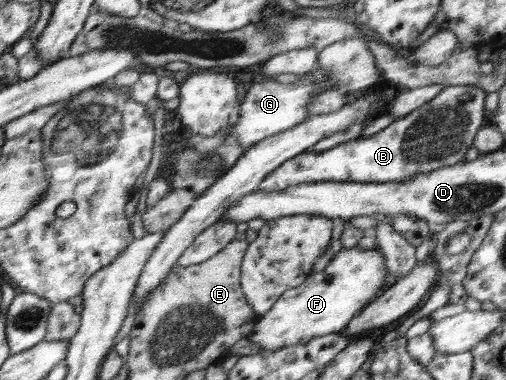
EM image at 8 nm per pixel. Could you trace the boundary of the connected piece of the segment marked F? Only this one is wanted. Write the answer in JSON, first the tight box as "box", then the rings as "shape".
{"box":[247,248,387,350],"shape":[[[379,248],[341,250],[321,272],[315,272],[303,284],[284,292],[274,307],[260,316],[247,336],[261,350],[276,350],[287,345],[304,344],[315,336],[327,336],[348,327],[355,313],[371,301],[385,281],[387,259]]]}

